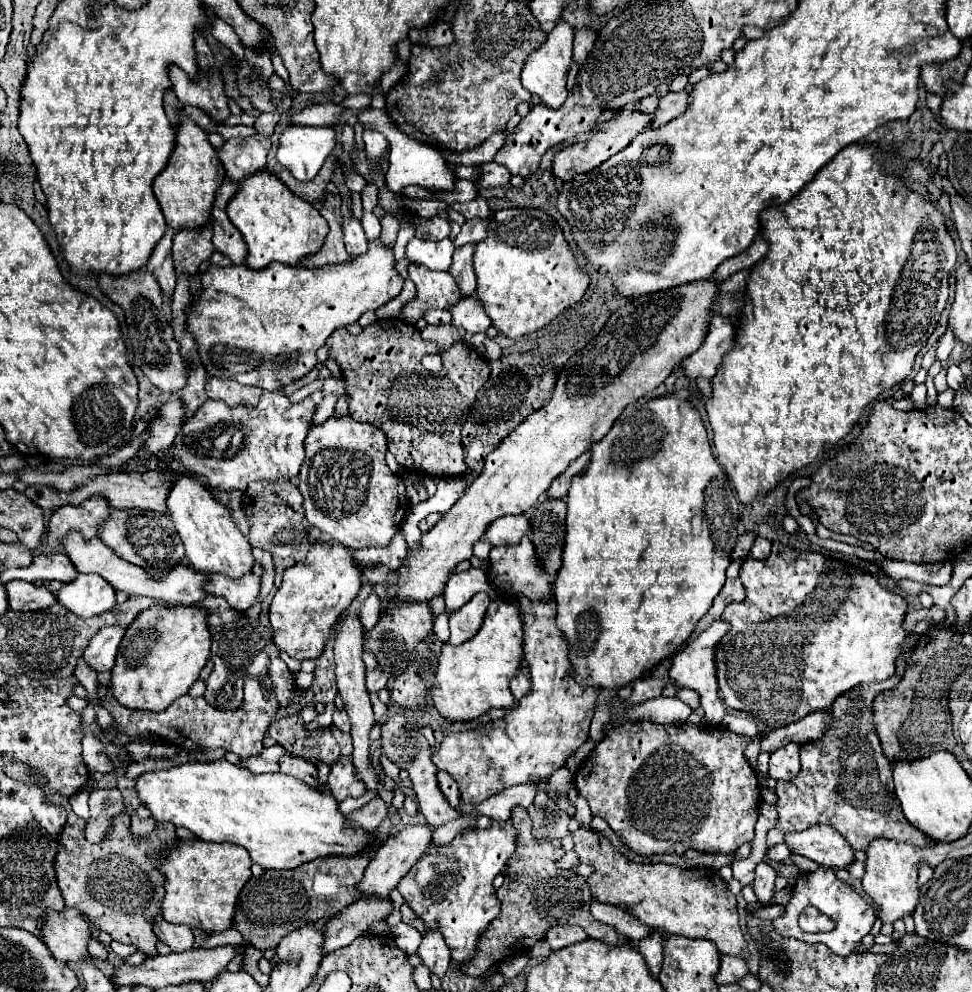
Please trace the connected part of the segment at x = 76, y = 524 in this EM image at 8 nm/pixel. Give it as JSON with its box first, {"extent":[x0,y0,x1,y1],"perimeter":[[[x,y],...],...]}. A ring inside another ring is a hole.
{"extent":[46,496,110,550],"perimeter":[[[100,496],[86,500],[82,506],[62,506],[54,510],[48,524],[46,546],[50,550],[62,548],[62,540],[68,536],[70,530],[78,530],[86,540],[94,538],[98,534],[98,524],[106,520],[108,512],[110,508]]]}

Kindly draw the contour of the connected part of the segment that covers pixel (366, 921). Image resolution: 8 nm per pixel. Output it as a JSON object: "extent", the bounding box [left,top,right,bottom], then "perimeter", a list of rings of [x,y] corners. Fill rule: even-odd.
{"extent":[324,896,394,954],"perimeter":[[[370,896],[370,900],[356,900],[324,924],[324,952],[328,954],[336,948],[352,944],[352,940],[356,940],[360,934],[366,934],[374,922],[386,920],[392,910],[394,904],[388,896],[382,900],[378,900],[378,896]]]}

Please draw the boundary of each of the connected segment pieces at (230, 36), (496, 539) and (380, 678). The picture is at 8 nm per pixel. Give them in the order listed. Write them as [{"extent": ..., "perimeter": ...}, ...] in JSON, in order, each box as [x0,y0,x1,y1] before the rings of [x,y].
[{"extent":[210,18,244,60],"perimeter":[[[214,18],[214,20],[210,22],[210,28],[212,28],[212,36],[214,36],[218,42],[226,44],[226,46],[232,50],[232,54],[236,54],[237,58],[241,60],[244,58],[244,48],[242,48],[238,36],[234,34],[234,30],[232,30],[230,26],[226,26],[220,18]]]},{"extent":[482,514,530,546],"perimeter":[[[520,514],[520,516],[502,516],[486,528],[482,540],[488,540],[492,546],[518,544],[526,530],[530,530],[530,522],[524,514]]]},{"extent":[366,670,388,694],"perimeter":[[[372,670],[372,672],[368,672],[366,674],[366,686],[368,686],[368,690],[372,692],[372,694],[378,694],[382,688],[386,688],[386,682],[388,682],[388,674],[386,672],[382,672],[382,670]]]}]

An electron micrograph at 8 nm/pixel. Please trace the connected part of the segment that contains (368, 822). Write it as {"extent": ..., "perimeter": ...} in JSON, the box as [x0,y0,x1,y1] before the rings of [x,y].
{"extent":[346,798,388,832],"perimeter":[[[372,798],[366,806],[348,814],[346,822],[350,828],[362,828],[366,832],[374,832],[386,814],[388,814],[388,806],[382,802],[382,798]]]}

